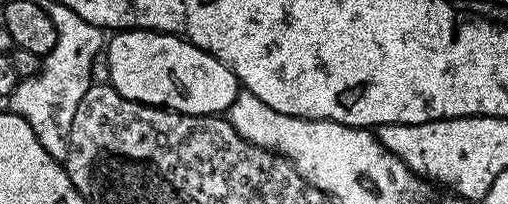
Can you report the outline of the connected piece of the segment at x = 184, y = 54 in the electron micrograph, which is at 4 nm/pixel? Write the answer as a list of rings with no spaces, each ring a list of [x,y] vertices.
[[[125,29],[114,34],[115,37],[106,42],[107,73],[109,83],[125,99],[136,101],[142,105],[154,105],[160,109],[171,109],[174,113],[188,113],[198,117],[214,117],[226,114],[236,95],[241,92],[239,80],[213,55],[198,49],[184,37],[176,37],[174,33],[159,33],[156,29]]]

